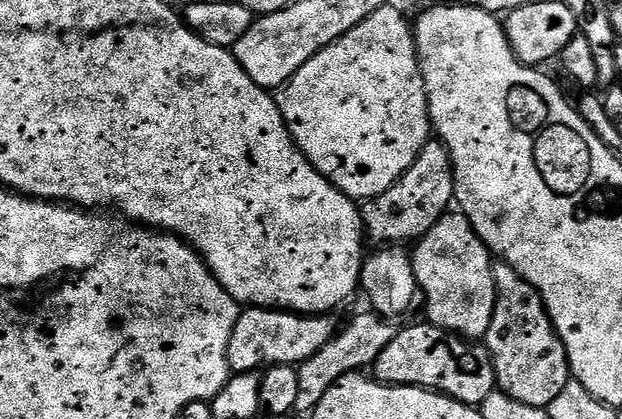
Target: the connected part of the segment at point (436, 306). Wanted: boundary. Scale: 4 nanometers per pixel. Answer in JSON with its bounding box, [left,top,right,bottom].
[412,214,494,341]

